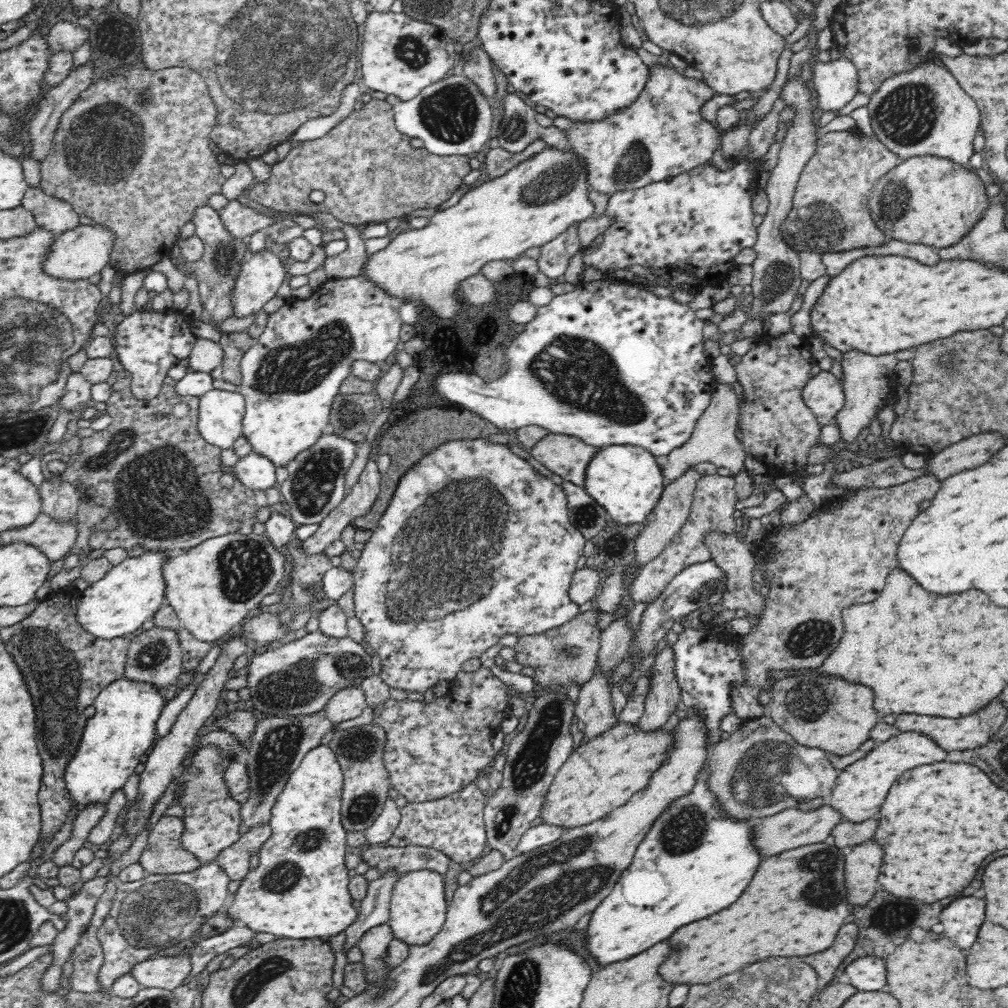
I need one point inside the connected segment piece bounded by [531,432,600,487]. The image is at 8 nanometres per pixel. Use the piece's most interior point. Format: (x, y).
(568, 457)

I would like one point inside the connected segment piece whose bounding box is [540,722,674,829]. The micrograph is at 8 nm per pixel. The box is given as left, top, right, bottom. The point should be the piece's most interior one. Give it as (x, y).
(604, 772)

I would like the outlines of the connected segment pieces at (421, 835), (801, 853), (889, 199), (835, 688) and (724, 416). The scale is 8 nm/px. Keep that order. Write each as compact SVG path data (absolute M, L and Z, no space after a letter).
M476 781L468 786L440 798L426 802L408 802L401 808L401 819L398 828L388 845L402 847L408 844L427 846L448 855L454 862L468 863L478 858L486 848L486 827L483 810L486 804L485 794L478 789Z
M823 842L800 846L796 850L786 850L778 856L770 856L762 862L754 876L754 882L750 882L742 898L728 906L728 910L682 926L678 932L672 934L669 940L674 942L674 954L670 950L670 957L658 968L658 973L675 985L694 986L712 982L722 974L730 974L748 962L756 962L768 956L806 956L830 948L840 926L844 924L844 918L850 914L844 866L845 856L840 849L836 845Z
M926 155L903 160L879 178L869 196L869 211L878 228L890 238L946 248L972 230L992 200L972 168Z
M817 669L804 675L794 674L776 680L770 690L767 713L781 730L793 736L796 742L818 747L826 752L847 755L870 739L871 731L880 721L874 710L874 692L868 686L846 682Z
M728 383L716 384L711 396L711 403L700 416L698 422L692 430L692 436L684 442L682 446L678 446L670 455L668 455L668 464L661 468L663 474L664 485L674 482L676 478L684 476L684 472L692 466L697 466L702 462L710 462L717 468L727 468L732 472L732 477L745 467L745 455L743 444L736 437L736 426L738 424L740 408L738 399L732 385Z

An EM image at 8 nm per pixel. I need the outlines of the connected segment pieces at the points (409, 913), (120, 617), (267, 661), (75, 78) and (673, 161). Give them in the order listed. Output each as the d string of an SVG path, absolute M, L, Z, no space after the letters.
M428 869L413 870L400 876L392 889L389 921L387 923L391 926L396 940L400 940L409 946L424 946L424 944L432 942L433 936L438 934L444 926L447 908L443 874Z
M145 551L138 557L127 557L120 564L113 566L104 578L94 582L84 590L83 598L76 606L76 619L78 623L92 635L111 639L114 637L125 637L127 634L138 630L146 620L152 620L156 611L165 602L166 582L162 574L162 566L173 553L170 551Z
M319 630L316 632L311 632L305 634L304 637L300 639L293 639L283 644L279 644L276 647L270 647L269 650L265 651L262 654L254 655L250 660L248 660L248 665L246 666L245 672L247 674L247 686L248 690L251 690L250 698L248 702L253 702L254 707L256 708L257 713L264 712L265 716L289 716L289 715L311 715L315 712L321 711L325 708L325 704L332 698L333 694L338 692L338 689L347 687L347 686L361 686L361 682L370 674L372 670L370 667L372 653L364 649L359 642L354 641L350 637L334 638L324 635L324 633Z
M88 60L73 68L58 86L48 90L40 98L40 108L36 110L28 124L30 134L30 157L42 162L51 151L52 139L62 114L74 104L81 92L94 82L94 63Z
M658 63L649 67L649 77L642 92L635 98L636 102L632 102L628 108L600 122L575 122L557 117L553 120L553 129L559 128L566 133L568 146L585 166L590 190L610 195L620 190L636 190L710 162L714 151L720 148L722 135L712 122L704 121L701 112L702 106L716 95L716 91L703 79L686 77L675 67L670 68Z

